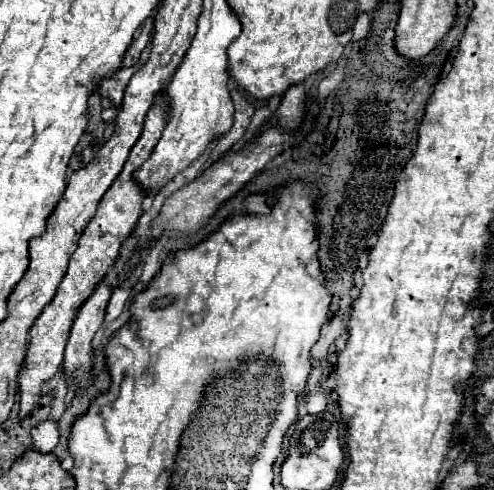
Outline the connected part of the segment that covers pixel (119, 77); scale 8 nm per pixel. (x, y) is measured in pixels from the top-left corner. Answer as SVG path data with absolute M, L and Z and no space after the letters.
M149 42L143 50L136 66L132 66L132 68L122 68L122 70L114 72L114 76L112 76L112 78L104 78L104 80L100 82L100 94L102 94L102 96L106 96L106 98L110 98L110 100L114 102L114 106L116 106L116 108L118 108L118 106L120 106L120 102L122 102L122 94L124 94L124 90L126 90L126 86L128 86L128 82L130 82L130 78L132 78L132 76L134 76L134 74L136 74L136 72L148 61L150 49L151 44Z

